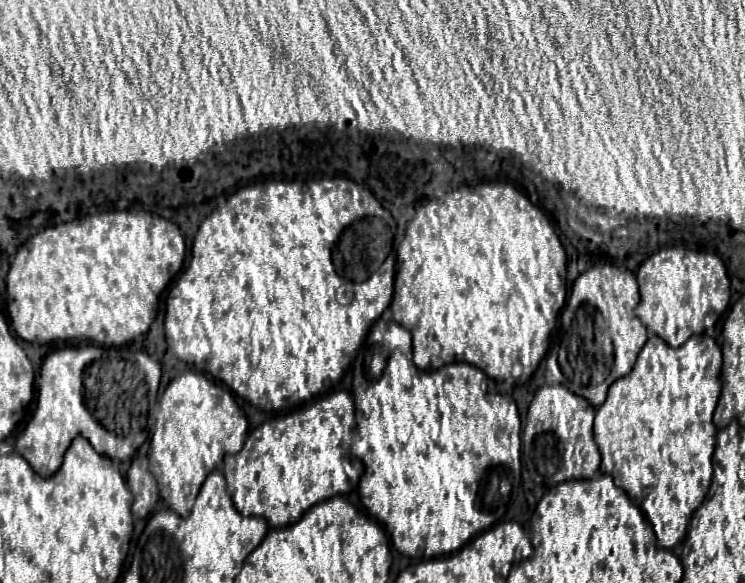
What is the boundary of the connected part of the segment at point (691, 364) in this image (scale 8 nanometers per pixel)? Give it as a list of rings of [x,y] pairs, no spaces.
[[[706,334],[690,336],[682,346],[672,348],[662,338],[652,336],[638,352],[630,374],[616,380],[606,400],[594,414],[594,440],[602,454],[602,472],[610,474],[618,488],[644,512],[650,522],[658,546],[674,548],[686,538],[690,514],[702,506],[712,478],[712,454],[716,442],[716,428],[712,412],[720,396],[722,352]]]

